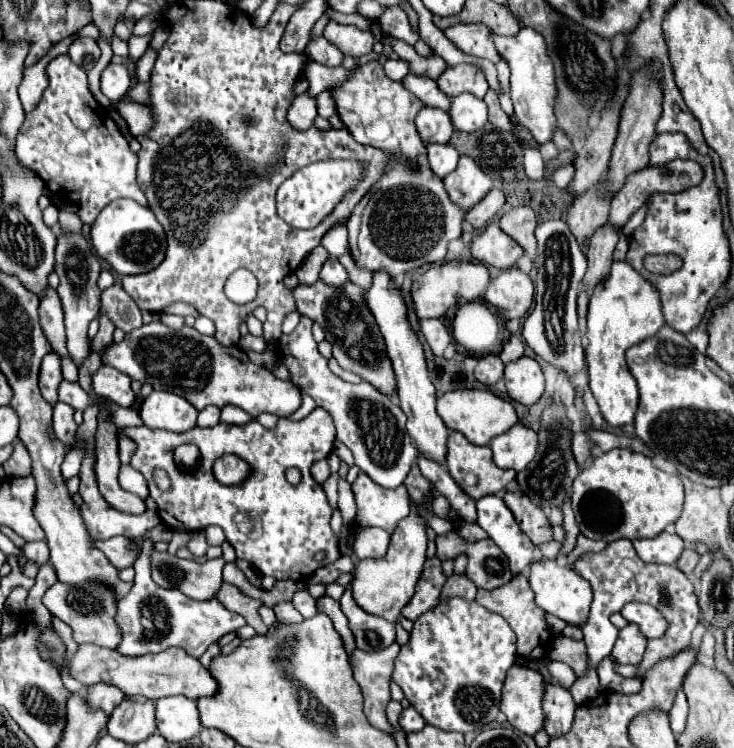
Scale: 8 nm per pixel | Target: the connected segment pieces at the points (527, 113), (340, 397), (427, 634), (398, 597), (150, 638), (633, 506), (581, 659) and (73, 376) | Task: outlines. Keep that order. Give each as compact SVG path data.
M523 26L515 36L493 34L493 42L495 42L497 52L511 66L509 88L511 88L511 102L513 102L513 108L515 108L515 116L533 134L533 138L539 144L545 144L547 140L553 138L553 130L555 130L555 124L557 124L555 114L553 114L553 98L557 96L555 74L553 74L553 64L547 56L545 40L533 28Z
M301 316L299 326L291 334L283 334L277 340L277 350L281 362L289 370L291 382L305 394L309 394L317 406L325 408L335 422L337 440L343 442L355 456L355 464L377 484L385 488L397 488L413 460L417 458L417 448L405 428L405 414L393 396L381 394L369 382L351 384L335 376L327 368L327 360L319 354L317 342L311 334L311 320Z
M449 600L449 604L439 604L437 608L421 614L411 630L411 640L401 646L401 652L395 660L393 680L401 686L403 694L425 718L427 724L441 730L453 732L473 732L481 730L493 722L499 714L499 700L503 678L507 668L515 664L515 636L503 616L481 608L477 602L467 600Z
M411 504L411 514L405 520L401 520L397 530L391 534L391 544L387 554L379 560L359 562L359 572L355 570L355 578L353 578L355 602L369 614L381 616L389 622L397 622L401 608L411 600L415 592L415 582L419 580L425 564L425 548L427 548L425 520L417 514L417 504Z
M141 556L135 562L135 580L131 592L117 602L115 622L121 630L121 644L117 652L123 656L143 656L155 654L169 646L179 646L187 654L199 658L209 644L217 642L221 636L235 632L245 624L245 618L229 612L217 598L213 600L191 600L179 590L165 590L151 580L149 562Z
M615 448L593 458L591 464L579 472L573 482L571 500L581 534L593 540L653 538L681 516L683 484L679 476L655 468L649 456Z
M555 636L547 656L551 660L561 660L565 664L569 664L573 668L573 672L577 676L581 676L583 668L585 668L585 660L587 660L587 650L585 650L585 642L577 642L565 636Z
M61 358L61 362L63 362L63 378L67 380L67 382L77 382L79 378L77 378L77 366L69 360L69 358Z

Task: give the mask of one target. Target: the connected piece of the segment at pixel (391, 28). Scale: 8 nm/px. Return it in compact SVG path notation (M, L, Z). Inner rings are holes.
M401 8L399 10L385 10L385 14L377 20L385 34L395 36L399 40L405 40L407 44L417 42L417 32L413 30L409 17Z

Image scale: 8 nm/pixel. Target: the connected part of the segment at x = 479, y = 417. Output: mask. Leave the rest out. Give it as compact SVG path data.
M453 390L437 398L437 414L443 418L449 430L461 432L471 444L487 446L493 436L507 432L517 424L517 414L511 402L495 396L489 390Z

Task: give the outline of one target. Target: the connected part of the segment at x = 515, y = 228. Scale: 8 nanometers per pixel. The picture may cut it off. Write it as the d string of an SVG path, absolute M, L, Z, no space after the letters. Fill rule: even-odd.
M523 206L523 208L509 210L507 214L501 216L499 226L505 234L509 234L513 240L517 240L531 258L535 258L537 246L535 246L535 234L533 232L537 226L537 216L531 208Z

